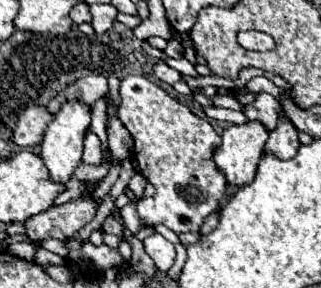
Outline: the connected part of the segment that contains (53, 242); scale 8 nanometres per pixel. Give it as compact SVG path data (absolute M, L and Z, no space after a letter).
M47 239L41 243L41 246L63 258L66 258L68 255L68 249L63 241L57 239Z

